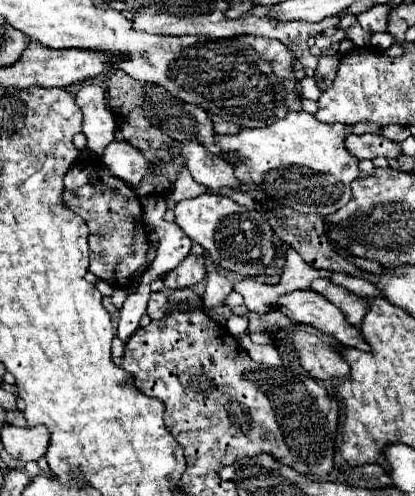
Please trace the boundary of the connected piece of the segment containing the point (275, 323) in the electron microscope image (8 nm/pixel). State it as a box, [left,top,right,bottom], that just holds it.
[231,305,291,331]

